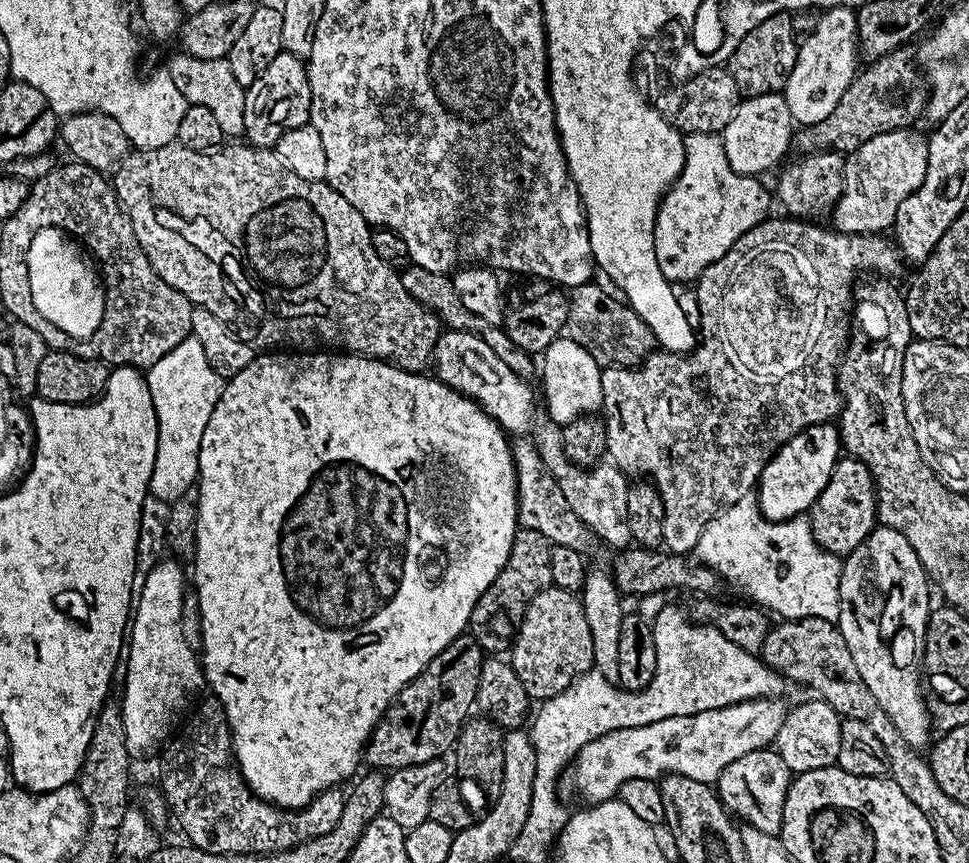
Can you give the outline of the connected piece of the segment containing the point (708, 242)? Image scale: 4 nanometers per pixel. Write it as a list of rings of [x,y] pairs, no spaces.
[[[689,132],[684,136],[682,174],[664,193],[654,226],[654,254],[658,258],[662,274],[669,282],[696,282],[711,263],[718,262],[754,226],[765,220],[769,215],[768,207],[774,204],[774,200],[769,189],[767,192],[760,182],[757,177],[743,176],[735,172],[730,166],[730,158],[726,158],[723,139],[717,133]]]

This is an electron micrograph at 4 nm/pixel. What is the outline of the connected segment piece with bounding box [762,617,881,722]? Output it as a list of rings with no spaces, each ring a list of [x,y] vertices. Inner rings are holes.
[[[802,617],[795,622],[780,622],[780,625],[769,627],[762,659],[769,668],[786,674],[789,681],[797,680],[808,688],[813,688],[815,695],[826,701],[841,717],[875,721],[881,711],[876,705],[874,694],[862,682],[862,674],[858,674],[858,666],[854,666],[854,658],[850,655],[850,646],[846,646],[846,638],[842,638],[839,627],[822,618]]]

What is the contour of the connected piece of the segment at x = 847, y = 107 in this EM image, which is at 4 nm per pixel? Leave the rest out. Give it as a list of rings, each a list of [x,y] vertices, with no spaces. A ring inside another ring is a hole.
[[[901,46],[887,52],[880,59],[871,61],[868,69],[861,71],[851,86],[842,94],[838,106],[822,118],[822,122],[814,122],[800,126],[794,132],[794,148],[797,153],[839,152],[847,154],[858,150],[862,142],[870,142],[878,134],[886,134],[897,130],[908,130],[915,120],[919,121],[923,110],[928,106],[930,89],[914,59],[911,47]]]

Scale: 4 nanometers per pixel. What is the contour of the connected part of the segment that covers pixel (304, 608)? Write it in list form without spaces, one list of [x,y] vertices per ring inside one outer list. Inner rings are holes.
[[[272,350],[267,354],[257,355],[238,374],[234,374],[220,389],[220,401],[214,406],[214,414],[210,414],[210,422],[206,426],[206,434],[202,434],[202,446],[198,450],[198,487],[200,501],[198,502],[198,526],[196,527],[196,583],[194,589],[198,594],[198,606],[201,612],[201,649],[204,679],[211,695],[220,699],[224,713],[228,715],[228,729],[232,731],[232,751],[234,763],[240,776],[249,790],[259,800],[274,804],[277,808],[289,810],[307,809],[316,796],[327,788],[343,785],[343,780],[351,781],[357,775],[356,767],[362,764],[365,747],[372,738],[372,731],[384,718],[384,713],[392,705],[393,700],[422,669],[435,658],[438,653],[454,638],[458,638],[469,627],[472,611],[478,598],[492,585],[494,578],[506,566],[506,558],[510,558],[510,546],[518,531],[516,519],[516,467],[512,461],[512,445],[506,432],[475,400],[455,392],[441,380],[428,374],[407,372],[393,364],[382,360],[374,360],[359,354],[341,354],[336,350]]]

